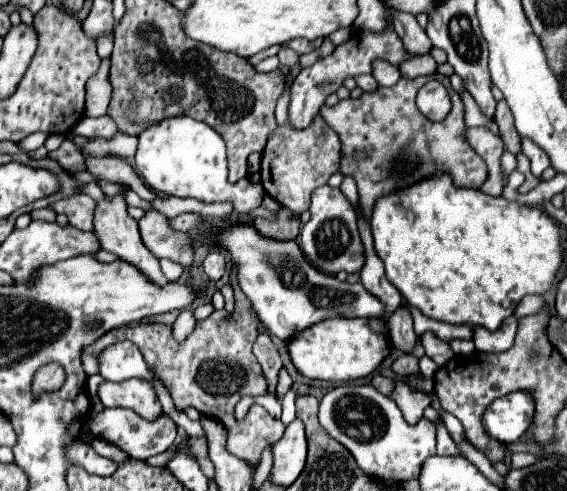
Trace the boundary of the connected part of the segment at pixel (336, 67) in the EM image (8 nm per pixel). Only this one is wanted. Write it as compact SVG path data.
M385 28L383 32L359 30L345 44L339 44L331 56L319 58L313 66L303 68L291 86L291 100L293 102L289 104L289 122L295 128L307 128L313 120L313 114L317 114L319 108L323 106L325 98L335 94L343 86L345 78L353 78L359 74L371 74L373 62L379 58L387 60L395 66L409 58L409 54L403 50L403 42L399 40L399 36L395 34L393 28Z

